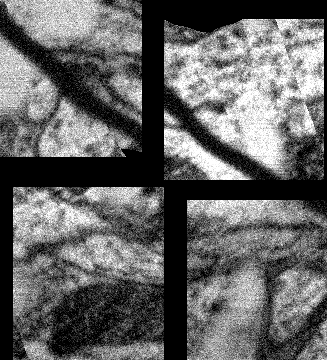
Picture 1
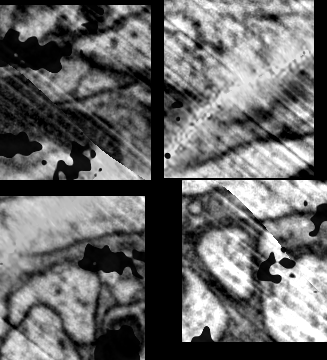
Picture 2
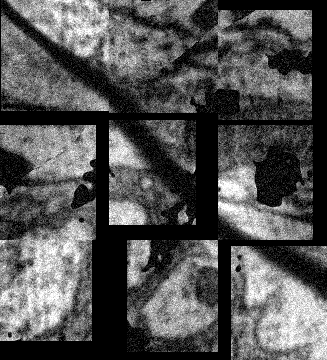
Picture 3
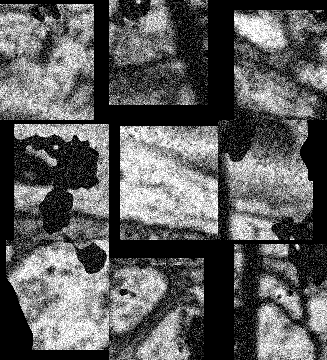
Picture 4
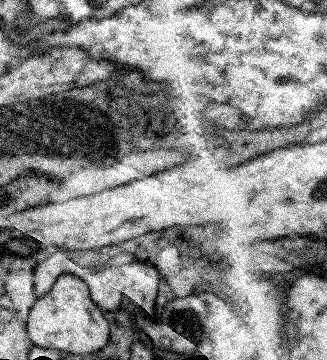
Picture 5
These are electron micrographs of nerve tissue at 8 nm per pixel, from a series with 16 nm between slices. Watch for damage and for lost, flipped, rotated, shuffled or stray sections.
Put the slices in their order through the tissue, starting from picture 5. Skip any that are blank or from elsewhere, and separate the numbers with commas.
5, 1, 2, 4, 3

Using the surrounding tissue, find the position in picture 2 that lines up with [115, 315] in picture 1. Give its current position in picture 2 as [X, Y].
[26, 110]

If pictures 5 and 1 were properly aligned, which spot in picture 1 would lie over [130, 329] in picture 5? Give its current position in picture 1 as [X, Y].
[14, 144]

